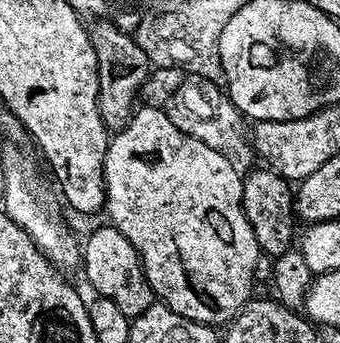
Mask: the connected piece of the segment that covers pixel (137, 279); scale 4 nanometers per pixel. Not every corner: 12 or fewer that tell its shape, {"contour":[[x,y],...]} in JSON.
{"contour":[[111,226],[82,244],[84,276],[131,318],[154,293],[138,250]]}

